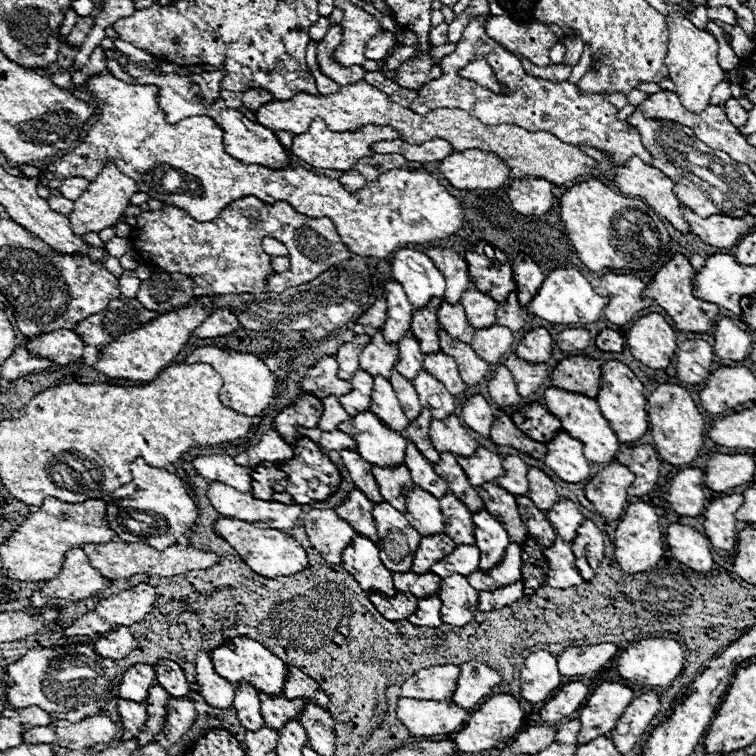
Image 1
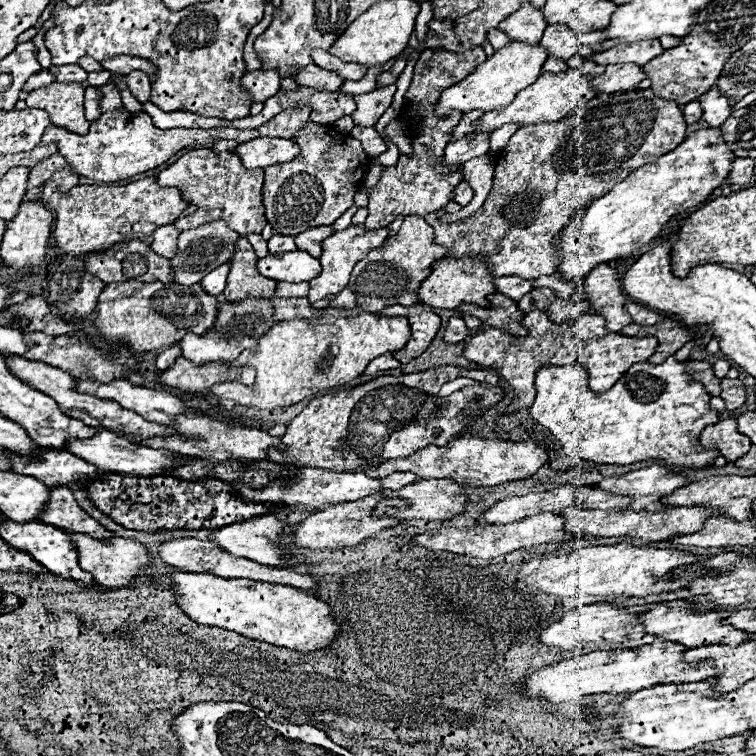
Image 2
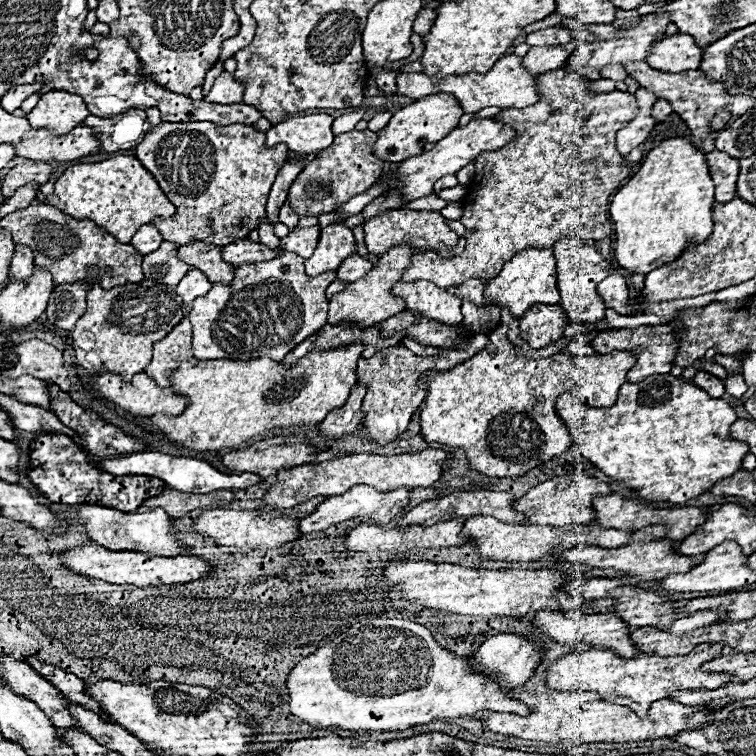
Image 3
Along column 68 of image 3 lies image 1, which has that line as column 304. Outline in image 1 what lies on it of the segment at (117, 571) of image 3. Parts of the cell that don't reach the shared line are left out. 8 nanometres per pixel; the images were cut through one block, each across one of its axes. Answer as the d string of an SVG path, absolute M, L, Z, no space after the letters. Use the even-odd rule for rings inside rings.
M220 518L216 522L216 534L222 536L238 554L240 558L260 576L264 578L278 578L278 576L290 576L296 572L302 572L308 566L306 550L286 532L280 532L276 528L258 528L250 522L234 520L234 518Z

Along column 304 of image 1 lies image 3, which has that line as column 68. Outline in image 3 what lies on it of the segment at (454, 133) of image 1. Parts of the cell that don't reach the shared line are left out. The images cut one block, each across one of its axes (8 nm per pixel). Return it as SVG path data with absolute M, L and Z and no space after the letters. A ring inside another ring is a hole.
M52 90L26 116L32 128L48 128L54 134L66 134L88 116L88 108L80 96Z

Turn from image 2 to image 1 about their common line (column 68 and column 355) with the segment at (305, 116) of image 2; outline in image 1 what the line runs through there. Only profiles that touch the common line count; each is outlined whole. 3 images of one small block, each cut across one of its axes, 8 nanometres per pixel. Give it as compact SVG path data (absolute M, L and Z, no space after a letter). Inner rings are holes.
M312 120L308 132L294 136L292 142L292 152L302 158L304 162L308 162L314 168L330 168L330 170L350 170L354 168L354 164L362 158L362 156L370 156L374 154L372 144L380 142L380 140L396 140L402 138L400 132L396 132L390 126L364 126L356 132L332 132L328 130L328 126L324 124L324 120Z

